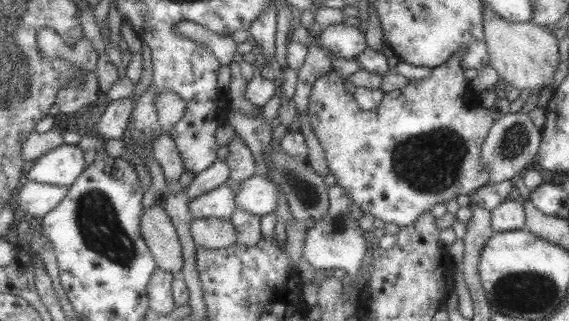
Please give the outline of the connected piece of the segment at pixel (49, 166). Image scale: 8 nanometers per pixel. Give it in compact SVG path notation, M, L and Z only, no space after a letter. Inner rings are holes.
M62 145L41 156L29 170L29 181L72 187L87 169L84 149Z

